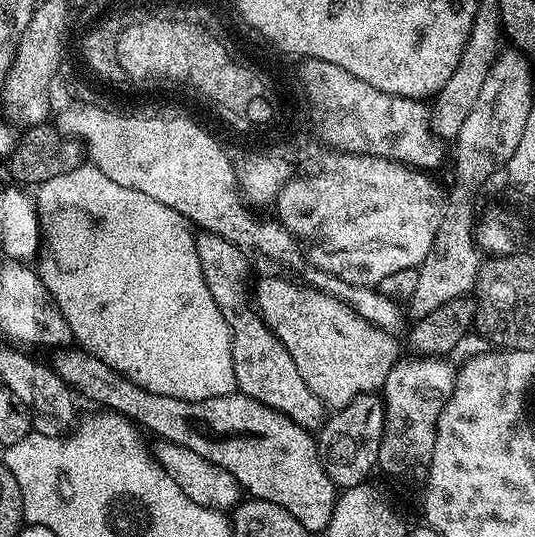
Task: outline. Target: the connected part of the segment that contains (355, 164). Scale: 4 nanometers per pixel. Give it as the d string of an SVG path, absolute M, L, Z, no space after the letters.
M336 153L333 161L329 163L328 170L325 171L324 177L316 177L313 181L297 181L291 179L285 183L280 191L274 205L276 209L275 216L280 224L285 225L296 236L300 242L303 252L312 260L311 264L317 269L326 271L330 275L336 275L355 285L371 285L379 287L382 279L386 275L394 275L394 271L403 269L415 269L426 259L427 252L430 251L431 244L434 243L435 233L438 231L440 218L442 214L442 189L431 181L427 172L418 168L409 167L402 161L388 161L384 157L370 157L367 153Z

